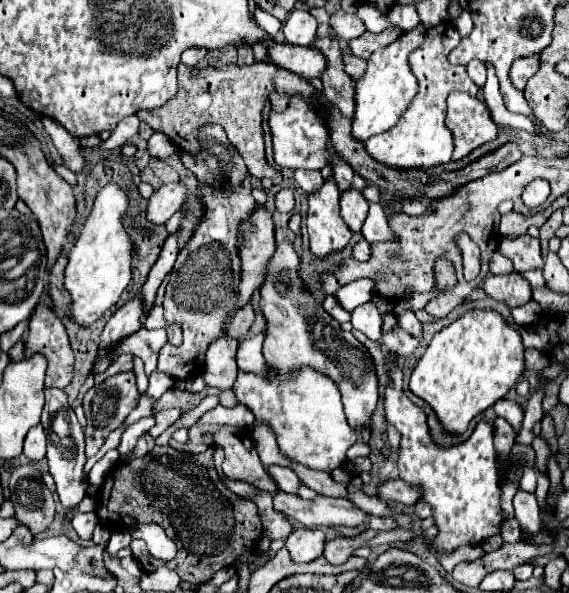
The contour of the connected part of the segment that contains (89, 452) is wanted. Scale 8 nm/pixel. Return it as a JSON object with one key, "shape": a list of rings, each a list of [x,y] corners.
{"shape":[[[119,372],[117,376],[107,378],[103,384],[93,384],[93,388],[89,388],[89,392],[83,398],[83,408],[87,414],[87,426],[85,426],[85,456],[91,458],[93,454],[97,454],[97,450],[103,446],[105,438],[109,432],[117,430],[123,420],[129,416],[129,412],[133,408],[137,408],[139,404],[139,390],[137,390],[137,378],[135,372]]]}

